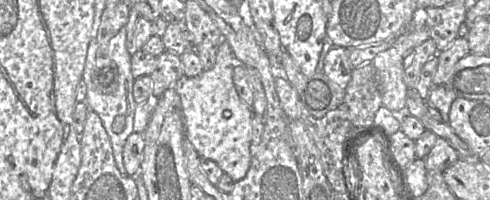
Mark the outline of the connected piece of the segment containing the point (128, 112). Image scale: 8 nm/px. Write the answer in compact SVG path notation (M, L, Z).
M91 39L81 81L87 87L85 102L89 105L91 111L95 112L100 117L112 144L115 162L119 170L124 173L123 148L127 138L134 132L134 113L137 107L137 103L135 102L132 94L132 87L135 78L132 76L132 74L120 76L119 87L108 94L100 92L99 89L94 89L92 86L91 77L94 65L97 63L96 53L97 42L95 39Z

